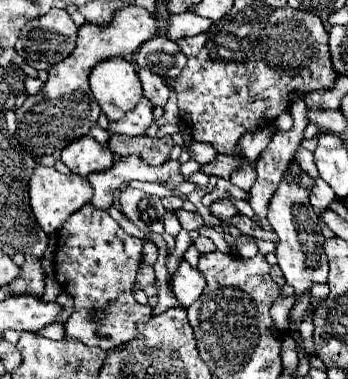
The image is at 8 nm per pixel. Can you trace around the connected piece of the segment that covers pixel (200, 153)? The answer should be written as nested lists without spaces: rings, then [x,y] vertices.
[[[197,141],[191,143],[189,151],[191,151],[191,159],[195,159],[195,161],[201,163],[201,165],[215,161],[217,155],[219,155],[213,145],[209,145],[209,143],[197,143]]]

